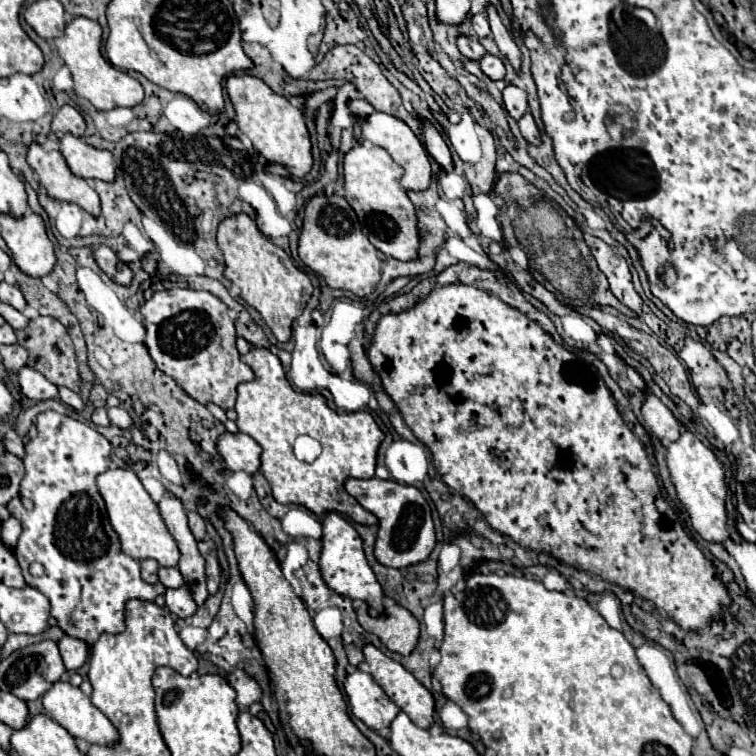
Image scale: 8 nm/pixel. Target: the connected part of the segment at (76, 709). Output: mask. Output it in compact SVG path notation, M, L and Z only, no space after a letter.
M59 680L59 682L51 684L51 688L43 696L43 708L45 708L47 716L57 720L57 724L61 724L71 736L87 740L89 744L105 746L105 744L113 744L119 738L117 730L113 728L109 718L101 710L97 710L93 706L93 702L91 702L91 698L87 694L83 694L79 688L75 688L67 680Z

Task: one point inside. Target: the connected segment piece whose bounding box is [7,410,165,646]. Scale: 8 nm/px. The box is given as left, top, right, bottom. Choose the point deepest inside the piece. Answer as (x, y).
(87, 578)

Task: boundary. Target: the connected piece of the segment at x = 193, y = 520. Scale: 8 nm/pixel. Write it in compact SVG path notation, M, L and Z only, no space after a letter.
M189 512L189 530L193 532L197 542L201 542L205 538L205 522L197 512Z

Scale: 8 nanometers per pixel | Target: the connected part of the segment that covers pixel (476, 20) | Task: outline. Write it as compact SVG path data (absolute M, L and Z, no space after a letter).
M477 14L477 16L473 16L473 18L471 18L471 24L473 24L475 32L477 32L481 38L485 38L485 36L491 36L489 20L487 20L483 14Z

